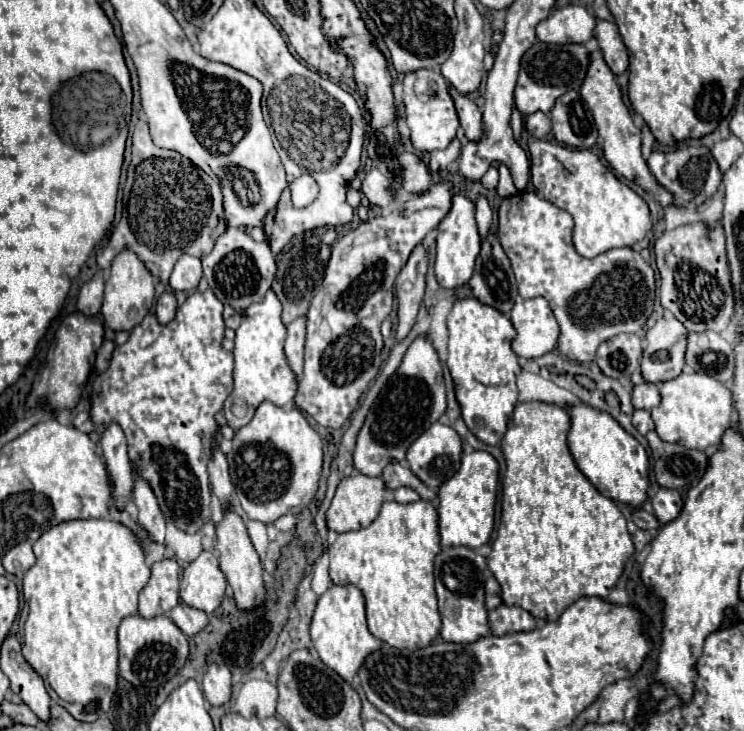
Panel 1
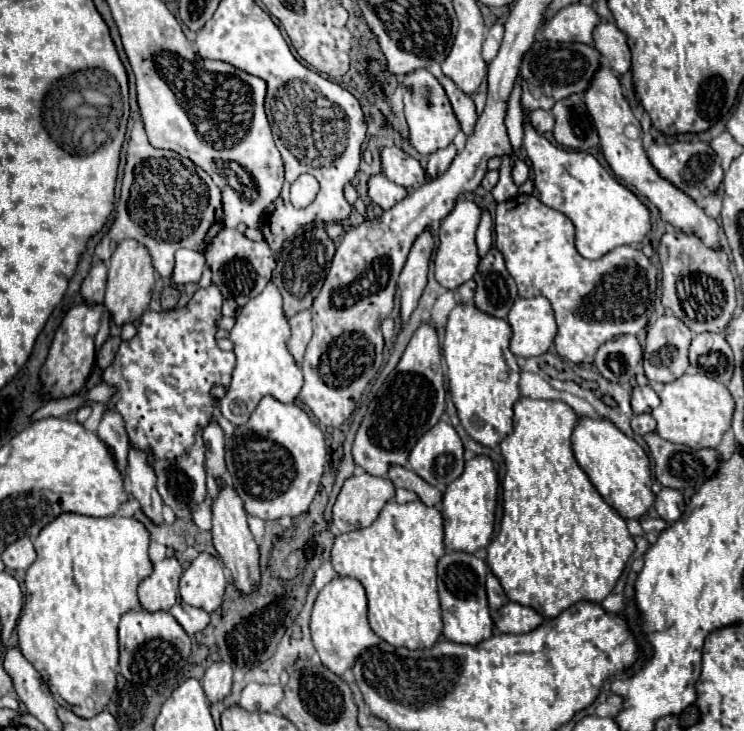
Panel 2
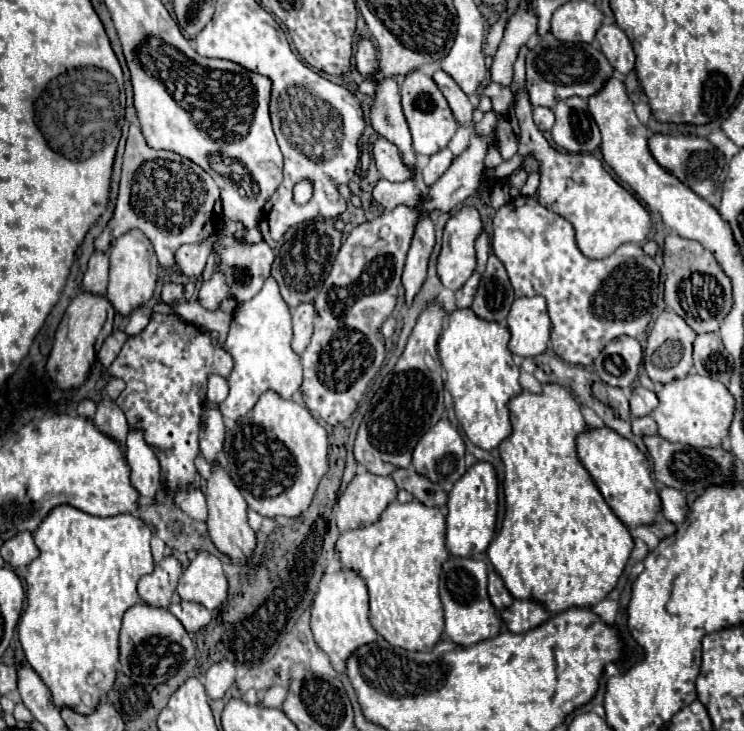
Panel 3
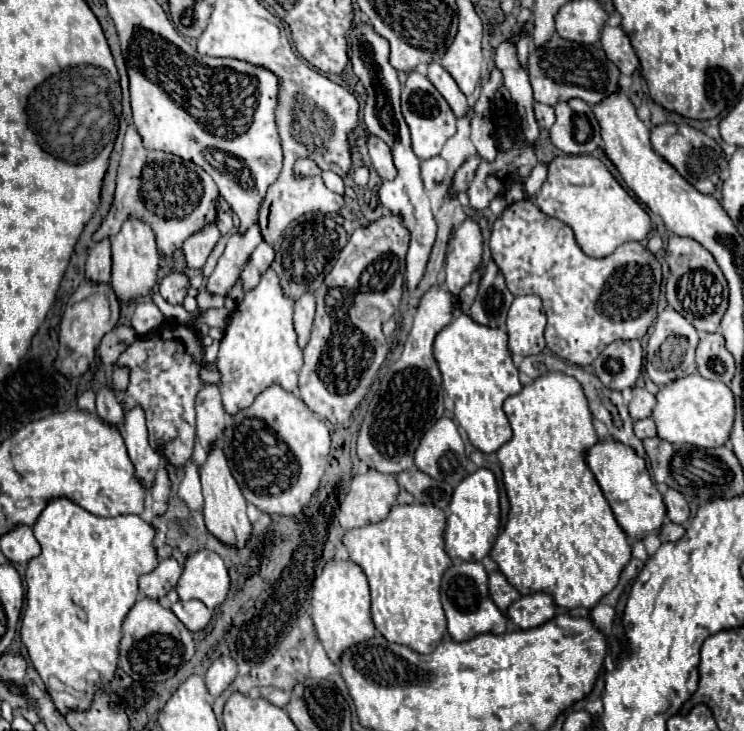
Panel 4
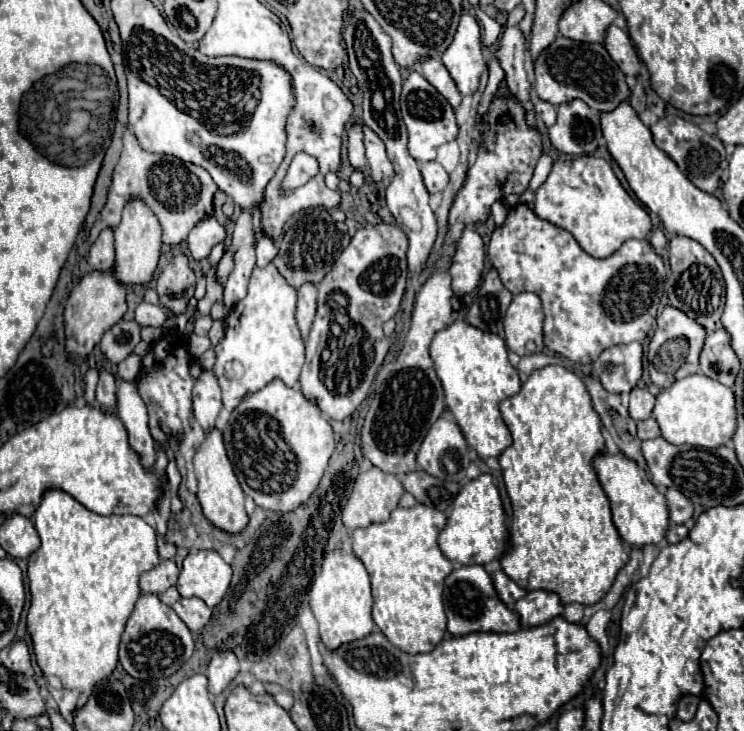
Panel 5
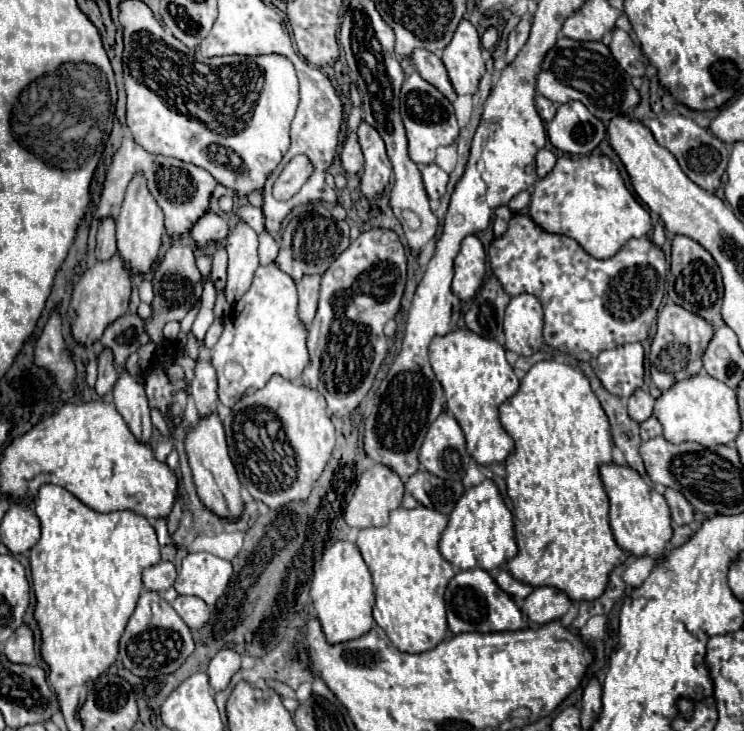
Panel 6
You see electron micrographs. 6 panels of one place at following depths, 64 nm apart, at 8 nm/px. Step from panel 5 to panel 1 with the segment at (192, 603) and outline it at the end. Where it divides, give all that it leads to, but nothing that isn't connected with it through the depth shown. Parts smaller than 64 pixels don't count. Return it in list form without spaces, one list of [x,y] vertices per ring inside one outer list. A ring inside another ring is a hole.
[[[178,604],[174,610],[170,610],[168,614],[174,624],[186,634],[186,636],[194,636],[198,634],[206,624],[208,624],[208,614],[196,608],[190,608],[186,604]]]

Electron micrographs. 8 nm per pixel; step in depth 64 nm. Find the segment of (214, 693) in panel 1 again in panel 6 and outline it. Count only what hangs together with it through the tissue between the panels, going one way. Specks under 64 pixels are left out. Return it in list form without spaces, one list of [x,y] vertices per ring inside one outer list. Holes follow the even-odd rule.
[[[220,650],[208,666],[210,686],[220,692],[228,686],[230,678],[240,670],[240,654],[236,650]]]

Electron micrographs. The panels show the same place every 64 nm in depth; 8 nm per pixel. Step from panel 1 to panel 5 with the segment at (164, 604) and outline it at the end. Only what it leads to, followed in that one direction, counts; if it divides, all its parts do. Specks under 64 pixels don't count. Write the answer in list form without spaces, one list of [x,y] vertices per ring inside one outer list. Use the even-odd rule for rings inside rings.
[[[162,560],[156,568],[140,576],[140,588],[150,594],[162,594],[178,580],[178,566],[174,560]]]

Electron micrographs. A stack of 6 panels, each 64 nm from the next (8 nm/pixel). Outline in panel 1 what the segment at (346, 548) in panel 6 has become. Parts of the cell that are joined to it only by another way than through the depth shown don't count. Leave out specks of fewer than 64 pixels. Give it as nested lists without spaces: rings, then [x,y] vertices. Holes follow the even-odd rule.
[[[332,584],[318,598],[316,610],[312,616],[310,634],[312,634],[312,644],[314,644],[320,660],[326,666],[330,666],[336,674],[340,674],[346,682],[350,682],[356,676],[364,658],[382,646],[382,642],[376,636],[372,636],[368,630],[362,592],[350,584],[346,584],[346,586]]]

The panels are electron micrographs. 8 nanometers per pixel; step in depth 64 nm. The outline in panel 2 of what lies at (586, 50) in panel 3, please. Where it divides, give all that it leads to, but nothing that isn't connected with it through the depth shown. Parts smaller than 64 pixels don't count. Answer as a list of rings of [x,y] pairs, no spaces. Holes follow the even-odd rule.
[[[536,40],[522,58],[522,108],[550,110],[558,100],[570,94],[584,94],[600,66],[600,52],[588,44],[562,44],[550,40]]]

